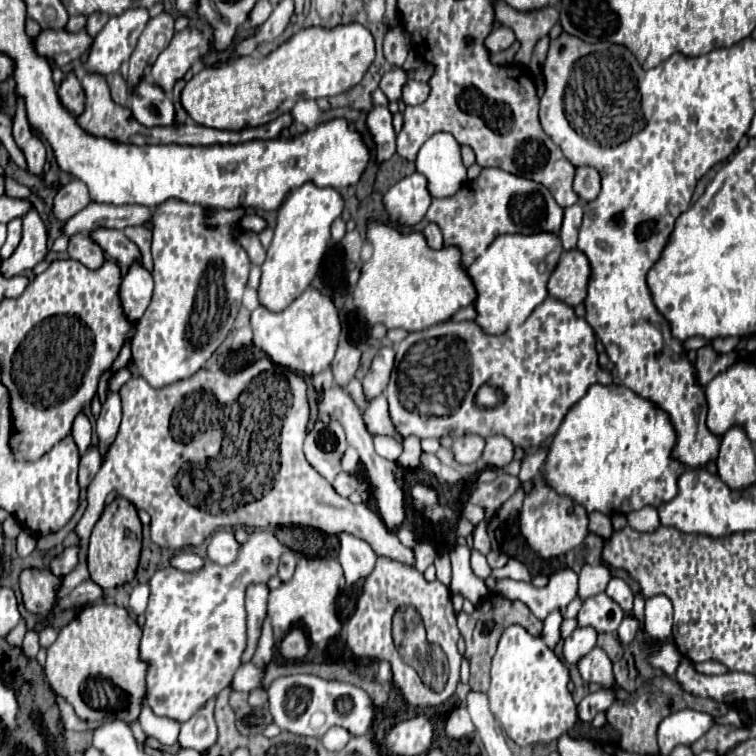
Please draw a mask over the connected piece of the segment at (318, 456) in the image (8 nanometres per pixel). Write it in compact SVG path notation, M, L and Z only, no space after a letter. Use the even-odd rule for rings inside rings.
M317 420L313 430L305 438L305 458L307 462L329 482L341 472L341 458L347 448L345 432L339 422Z

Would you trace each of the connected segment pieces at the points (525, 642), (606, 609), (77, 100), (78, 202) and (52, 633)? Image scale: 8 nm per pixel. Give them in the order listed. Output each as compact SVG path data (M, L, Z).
M509 626L493 656L491 688L487 692L489 708L515 744L549 744L565 734L577 720L577 708L567 690L567 682L567 666L545 646L541 636L531 636L521 626Z
M597 594L585 600L577 614L579 628L593 626L597 632L615 632L621 620L623 620L623 610L607 594Z
M69 72L63 78L57 94L59 94L61 104L69 112L73 112L73 114L81 114L83 112L83 108L85 108L85 94L83 94L83 86L81 86L81 82L79 82L75 72Z
M73 178L69 184L61 186L53 198L53 216L57 220L67 220L73 214L77 214L81 208L85 208L89 204L89 192L87 186Z
M45 626L45 628L39 630L39 646L41 648L49 648L55 642L55 638L57 638L57 630L53 630L49 626Z

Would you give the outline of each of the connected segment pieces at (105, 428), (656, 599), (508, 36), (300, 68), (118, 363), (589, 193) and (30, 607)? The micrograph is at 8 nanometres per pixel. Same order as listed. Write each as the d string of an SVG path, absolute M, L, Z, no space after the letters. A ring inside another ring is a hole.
M109 394L107 402L103 404L103 410L97 418L97 428L95 428L97 436L99 436L97 450L101 450L101 460L105 458L109 446L113 444L119 424L121 424L121 400L119 400L119 394Z
M653 596L645 600L643 626L649 636L667 640L672 634L673 605L667 596ZM667 622L667 624L663 624Z
M501 26L501 28L495 28L495 30L487 36L485 46L487 46L493 54L497 54L497 52L501 52L501 50L507 50L513 42L515 42L515 34L513 34L513 30Z
M353 22L335 28L303 28L269 56L255 60L239 56L221 66L203 68L181 92L181 106L199 124L217 130L243 130L263 126L291 112L299 98L337 96L359 84L375 60L371 32Z
M125 344L123 350L121 350L121 354L119 354L119 358L113 362L111 372L115 374L119 368L125 368L129 362L131 362L131 348L129 348L129 344Z
M589 166L577 168L573 190L581 202L591 202L593 198L597 198L599 190L601 190L601 176L597 174L597 170L593 170Z
M25 568L19 576L19 590L23 594L23 604L27 612L37 616L47 616L57 604L57 592L63 578L49 574L49 570Z

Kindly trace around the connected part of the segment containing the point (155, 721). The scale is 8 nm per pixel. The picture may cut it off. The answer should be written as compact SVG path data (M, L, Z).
M145 704L141 708L139 714L139 724L143 728L143 732L151 738L157 738L161 744L175 744L177 742L177 734L179 734L179 722L173 722L173 718L161 718L157 714L153 714L153 710L149 708L149 704Z

